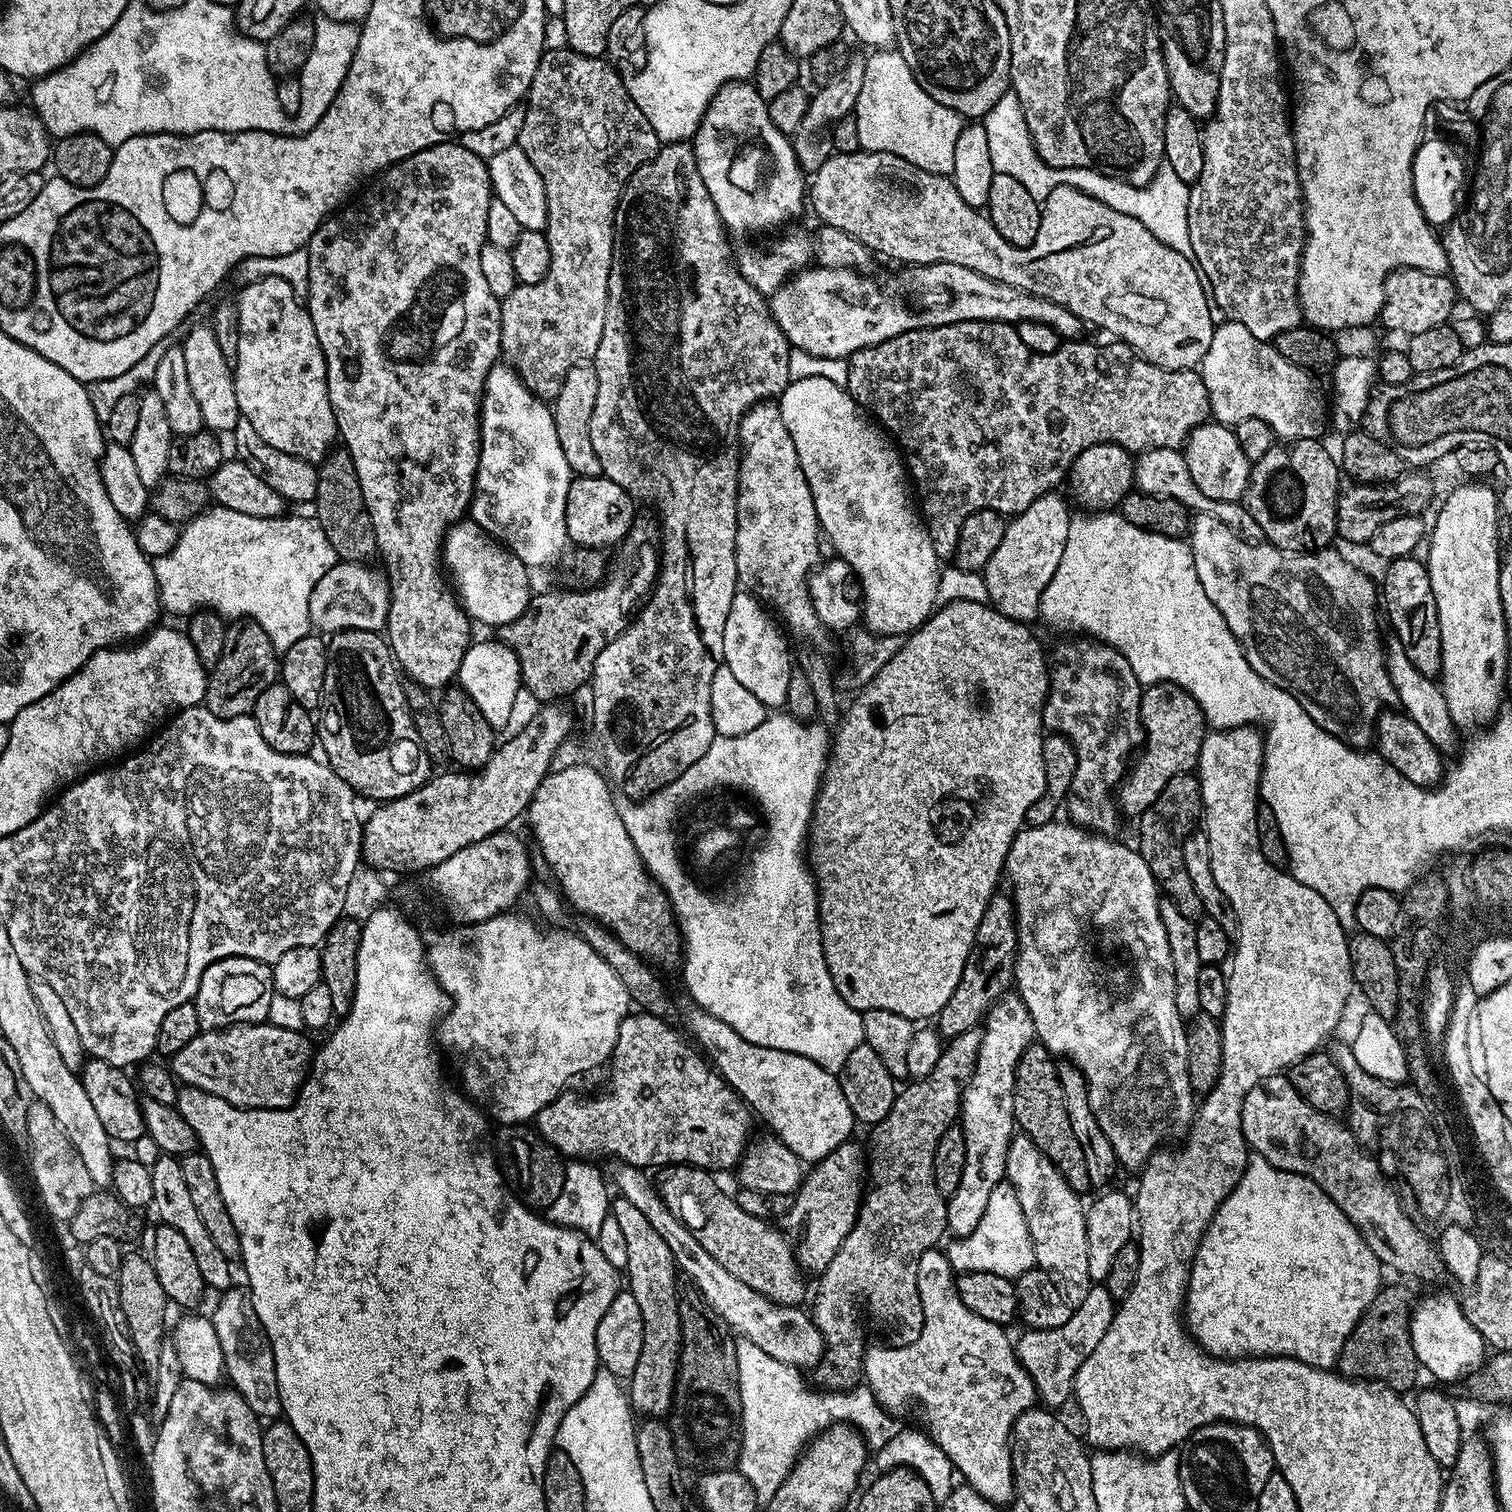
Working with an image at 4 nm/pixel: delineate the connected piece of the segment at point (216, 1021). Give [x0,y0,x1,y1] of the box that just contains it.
[194,956,273,1030]

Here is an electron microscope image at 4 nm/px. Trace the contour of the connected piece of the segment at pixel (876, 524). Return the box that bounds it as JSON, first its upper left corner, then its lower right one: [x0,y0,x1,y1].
[778,376,942,638]

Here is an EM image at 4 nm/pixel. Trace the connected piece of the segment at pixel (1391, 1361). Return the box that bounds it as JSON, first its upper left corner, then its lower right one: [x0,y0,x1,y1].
[1338,1285,1418,1394]

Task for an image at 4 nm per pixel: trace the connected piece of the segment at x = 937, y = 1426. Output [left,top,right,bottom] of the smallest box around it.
[863,1247,1038,1506]

